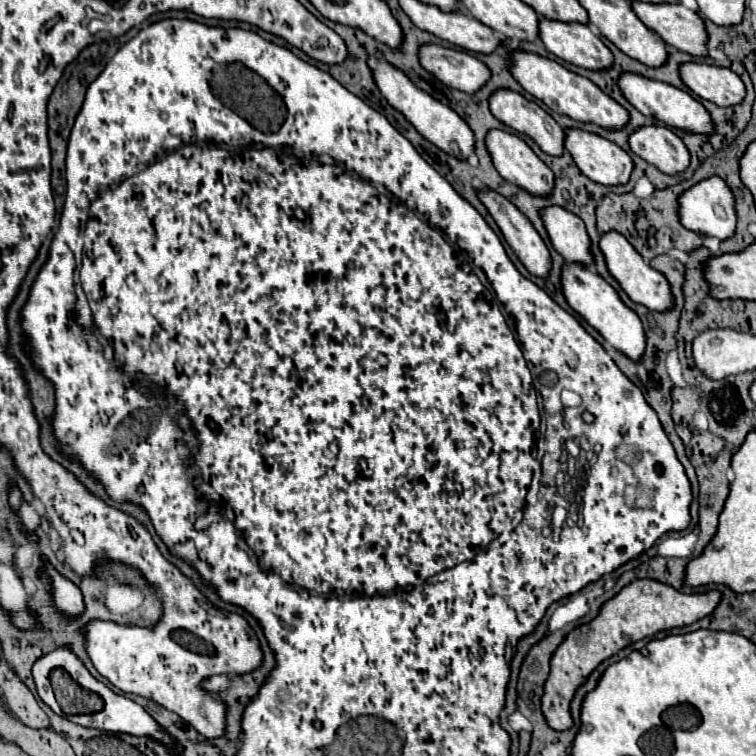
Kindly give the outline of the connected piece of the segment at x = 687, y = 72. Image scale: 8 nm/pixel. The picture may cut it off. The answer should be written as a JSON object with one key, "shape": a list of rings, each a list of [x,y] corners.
{"shape":[[[684,63],[680,77],[692,93],[716,103],[718,107],[732,107],[744,101],[746,87],[742,79],[724,67],[706,63]]]}

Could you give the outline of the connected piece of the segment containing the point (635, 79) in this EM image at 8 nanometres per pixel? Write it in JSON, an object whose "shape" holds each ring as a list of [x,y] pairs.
{"shape":[[[624,73],[620,77],[620,89],[626,95],[626,99],[646,117],[654,117],[662,123],[666,123],[672,129],[682,129],[686,133],[696,133],[696,135],[712,135],[714,133],[714,121],[706,107],[694,99],[688,91],[682,91],[678,87],[672,87],[662,81],[652,81],[634,73]]]}

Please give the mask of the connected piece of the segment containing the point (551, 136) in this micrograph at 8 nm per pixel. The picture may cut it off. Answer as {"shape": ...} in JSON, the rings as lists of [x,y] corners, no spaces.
{"shape":[[[508,89],[496,91],[490,97],[490,111],[504,125],[530,137],[546,155],[562,155],[566,151],[564,129],[540,105],[520,93]]]}

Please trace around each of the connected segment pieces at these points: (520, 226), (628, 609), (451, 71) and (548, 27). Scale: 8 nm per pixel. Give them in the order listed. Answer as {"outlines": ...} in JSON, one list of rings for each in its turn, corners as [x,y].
{"outlines":[[[[484,189],[480,193],[480,199],[490,209],[506,243],[512,247],[512,251],[524,263],[530,275],[548,277],[552,269],[550,251],[538,231],[532,227],[532,223],[510,201],[490,189]]],[[[636,579],[630,585],[626,585],[614,599],[602,605],[600,615],[592,623],[574,629],[552,655],[552,661],[550,661],[552,669],[544,685],[544,697],[542,697],[542,713],[548,725],[556,731],[566,731],[574,725],[574,719],[570,715],[572,697],[576,689],[582,683],[586,683],[588,675],[604,659],[616,655],[620,649],[644,637],[650,637],[650,635],[656,635],[660,631],[674,629],[674,627],[686,627],[690,623],[696,623],[708,617],[710,613],[714,613],[720,599],[722,599],[720,591],[686,595],[654,579]]],[[[432,43],[420,47],[420,63],[444,85],[470,95],[482,89],[492,77],[490,69],[474,55],[466,51],[444,49]]],[[[540,19],[540,37],[558,59],[590,71],[612,69],[614,55],[588,25]]]]}

